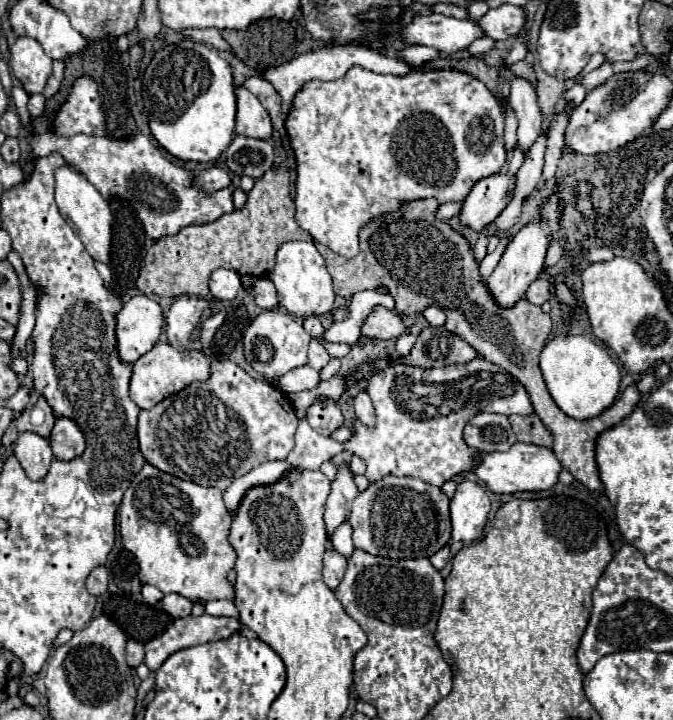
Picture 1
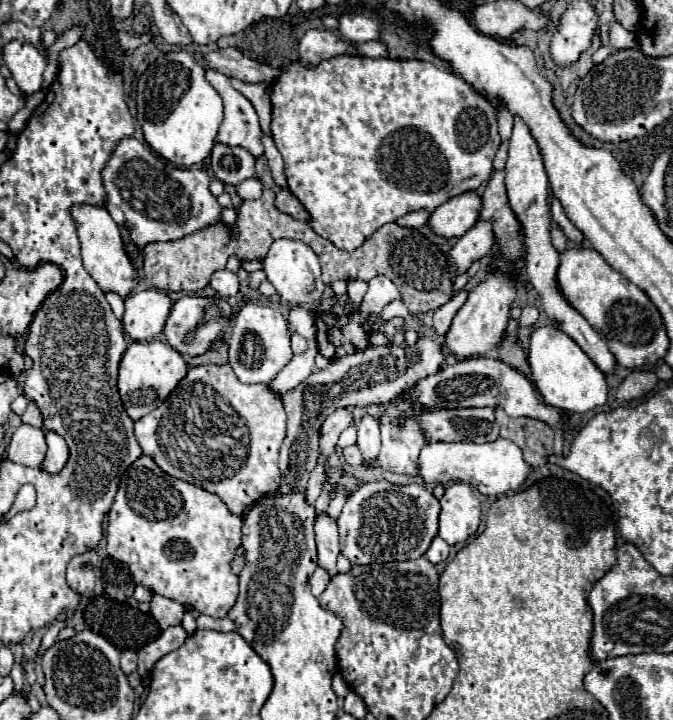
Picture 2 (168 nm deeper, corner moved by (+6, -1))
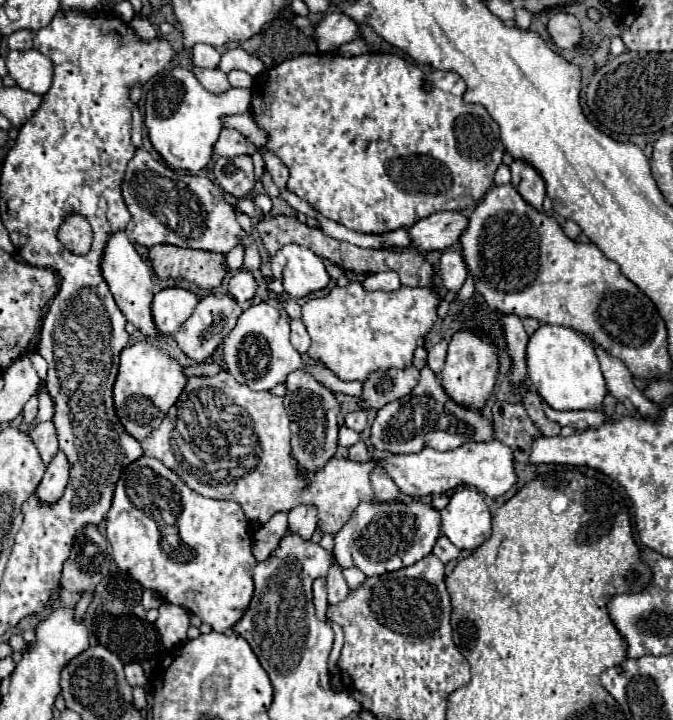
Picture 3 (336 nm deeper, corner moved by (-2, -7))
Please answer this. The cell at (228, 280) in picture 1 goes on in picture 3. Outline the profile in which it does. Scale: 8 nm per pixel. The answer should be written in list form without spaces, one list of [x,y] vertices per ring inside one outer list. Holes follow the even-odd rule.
[[[238,270],[228,284],[228,292],[238,300],[238,302],[250,302],[256,294],[258,282],[254,280],[250,270]]]

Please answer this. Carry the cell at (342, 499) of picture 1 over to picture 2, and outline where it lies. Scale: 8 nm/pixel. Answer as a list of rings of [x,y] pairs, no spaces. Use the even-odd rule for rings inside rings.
[[[320,512],[314,522],[316,532],[316,544],[318,544],[318,564],[326,566],[330,574],[334,576],[336,570],[336,556],[340,552],[338,548],[338,522],[328,516],[328,512]]]

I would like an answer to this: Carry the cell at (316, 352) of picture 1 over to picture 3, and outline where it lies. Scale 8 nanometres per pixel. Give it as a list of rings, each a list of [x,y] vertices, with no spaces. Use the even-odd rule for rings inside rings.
[[[290,320],[290,328],[292,328],[292,346],[300,354],[306,354],[310,348],[310,336],[308,336],[302,320]]]

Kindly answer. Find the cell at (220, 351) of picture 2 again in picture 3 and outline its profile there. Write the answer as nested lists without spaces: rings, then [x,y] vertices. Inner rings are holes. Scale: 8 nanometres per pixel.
[[[202,362],[202,364],[194,364],[194,366],[188,366],[184,368],[184,376],[216,376],[222,368],[214,362]]]

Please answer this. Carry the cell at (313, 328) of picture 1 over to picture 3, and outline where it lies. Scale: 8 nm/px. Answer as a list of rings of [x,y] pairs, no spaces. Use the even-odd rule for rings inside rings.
[[[276,298],[278,302],[280,302],[280,306],[284,308],[284,312],[290,316],[290,318],[300,318],[302,314],[300,314],[300,304],[296,302],[296,300],[292,300],[292,298],[288,298],[288,300],[280,300],[280,298]]]

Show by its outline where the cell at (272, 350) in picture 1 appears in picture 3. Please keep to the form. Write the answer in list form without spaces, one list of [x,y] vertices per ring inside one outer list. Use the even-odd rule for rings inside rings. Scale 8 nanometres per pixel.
[[[266,302],[250,306],[240,314],[236,328],[222,342],[222,360],[226,364],[226,370],[240,384],[246,384],[250,390],[270,390],[276,384],[284,382],[290,372],[304,370],[304,372],[310,372],[320,384],[328,386],[334,392],[350,394],[356,398],[362,396],[362,382],[344,382],[344,380],[338,380],[324,366],[308,366],[302,354],[298,354],[296,348],[290,344],[288,318],[284,318],[276,306],[270,306]]]

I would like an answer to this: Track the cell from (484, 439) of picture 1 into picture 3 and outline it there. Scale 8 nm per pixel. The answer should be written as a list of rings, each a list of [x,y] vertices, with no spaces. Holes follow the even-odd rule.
[[[428,366],[422,370],[420,380],[410,394],[388,402],[378,410],[370,430],[372,446],[378,452],[392,454],[414,454],[426,446],[434,450],[454,450],[466,442],[486,442],[490,438],[494,438],[492,424],[482,416],[482,412],[474,412],[452,402]]]

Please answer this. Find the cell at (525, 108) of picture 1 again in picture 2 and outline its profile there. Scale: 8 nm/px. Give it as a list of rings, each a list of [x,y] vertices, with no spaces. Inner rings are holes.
[[[520,116],[514,118],[514,130],[510,138],[510,148],[508,148],[508,162],[506,162],[506,190],[508,190],[508,204],[518,218],[522,226],[522,236],[524,236],[524,264],[526,264],[526,276],[534,290],[538,292],[542,300],[542,308],[546,316],[558,324],[562,332],[566,332],[588,356],[590,360],[606,374],[614,370],[614,356],[610,354],[606,342],[600,338],[600,334],[588,324],[588,320],[572,308],[572,304],[564,298],[558,286],[558,266],[560,266],[560,254],[556,248],[550,244],[550,204],[548,204],[548,176],[544,170],[542,154],[540,148],[530,134],[530,128],[524,124]]]

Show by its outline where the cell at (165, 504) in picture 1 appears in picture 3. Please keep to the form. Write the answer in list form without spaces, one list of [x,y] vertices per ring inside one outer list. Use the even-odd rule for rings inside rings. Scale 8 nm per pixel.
[[[140,456],[138,460],[134,460],[132,464],[128,464],[124,470],[122,470],[122,476],[118,478],[116,486],[114,486],[114,494],[112,494],[112,506],[106,514],[106,536],[112,544],[112,560],[114,564],[122,570],[122,572],[128,572],[136,582],[140,582],[140,586],[144,590],[154,590],[164,602],[170,602],[170,604],[178,604],[182,608],[186,608],[190,614],[198,616],[202,622],[210,624],[214,632],[226,632],[228,628],[232,628],[246,612],[250,600],[252,600],[252,592],[254,592],[254,582],[252,582],[252,570],[256,566],[256,560],[252,556],[252,550],[250,550],[250,536],[248,536],[248,520],[242,512],[242,508],[232,502],[232,500],[210,500],[210,498],[204,498],[200,496],[198,492],[190,490],[178,474],[170,472],[160,460],[154,460],[150,456]]]

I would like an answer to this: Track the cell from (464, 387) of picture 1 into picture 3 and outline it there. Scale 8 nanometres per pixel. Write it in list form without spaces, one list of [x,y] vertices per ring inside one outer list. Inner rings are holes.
[[[546,402],[542,404],[546,416],[550,416],[550,420],[558,422],[560,426],[572,426],[576,430],[588,430],[588,428],[596,428],[604,422],[608,422],[608,416],[602,410],[578,410],[578,412],[558,412],[552,410]]]

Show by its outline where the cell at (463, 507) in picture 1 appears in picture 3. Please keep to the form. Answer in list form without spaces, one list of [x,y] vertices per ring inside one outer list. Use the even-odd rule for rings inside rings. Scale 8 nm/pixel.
[[[458,488],[440,518],[440,532],[460,550],[476,550],[492,534],[490,510],[476,488]]]

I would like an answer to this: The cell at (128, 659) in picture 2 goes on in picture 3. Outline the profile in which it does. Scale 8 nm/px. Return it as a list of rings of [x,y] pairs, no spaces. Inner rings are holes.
[[[126,664],[124,668],[126,672],[126,682],[134,688],[134,686],[142,686],[142,688],[148,688],[148,680],[146,680],[146,674],[142,670],[140,664]]]

